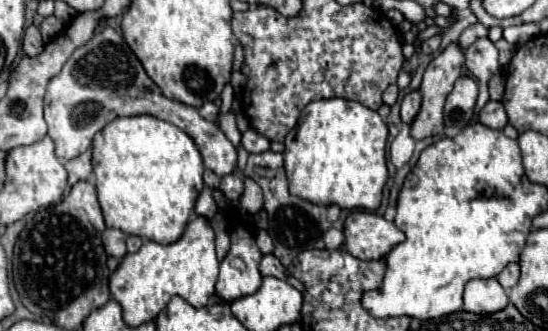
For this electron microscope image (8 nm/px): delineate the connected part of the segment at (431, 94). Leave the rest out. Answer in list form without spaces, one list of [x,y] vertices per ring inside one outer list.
[[[450,43],[436,59],[432,59],[432,63],[426,67],[424,77],[422,77],[422,85],[420,85],[420,93],[422,93],[422,109],[416,115],[416,121],[410,125],[412,137],[414,139],[424,139],[424,137],[432,137],[432,135],[440,135],[444,129],[444,121],[442,121],[442,107],[446,97],[452,93],[456,79],[462,75],[462,67],[464,67],[464,49],[456,43]]]

